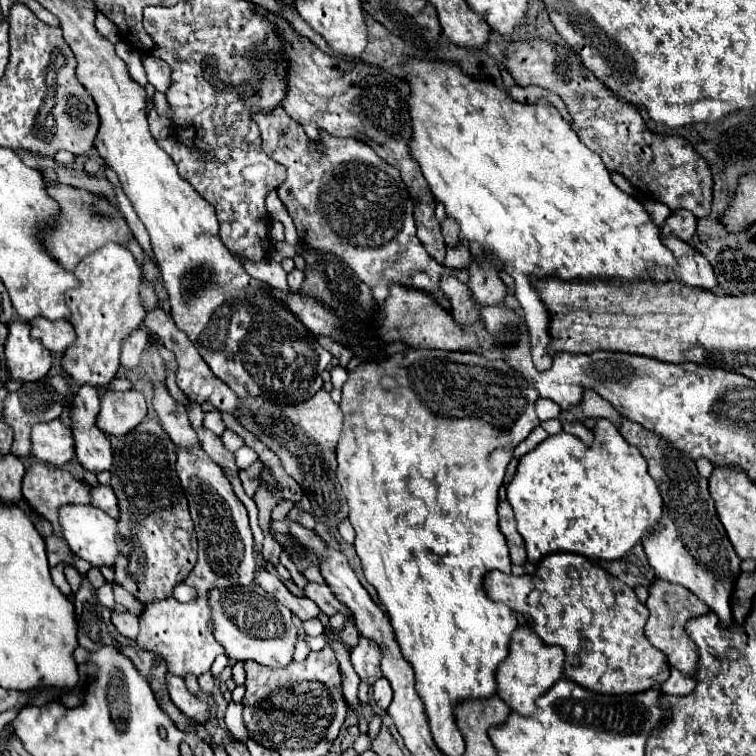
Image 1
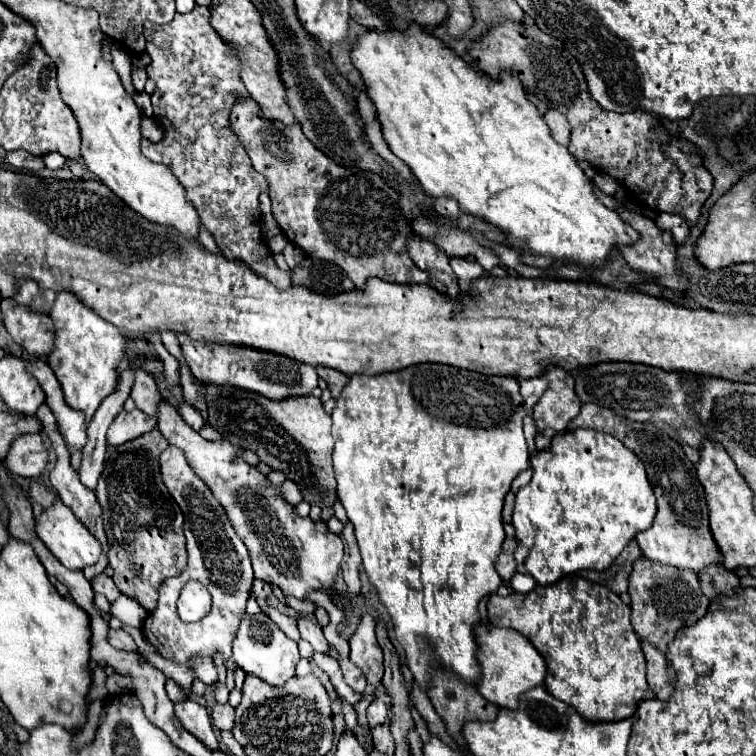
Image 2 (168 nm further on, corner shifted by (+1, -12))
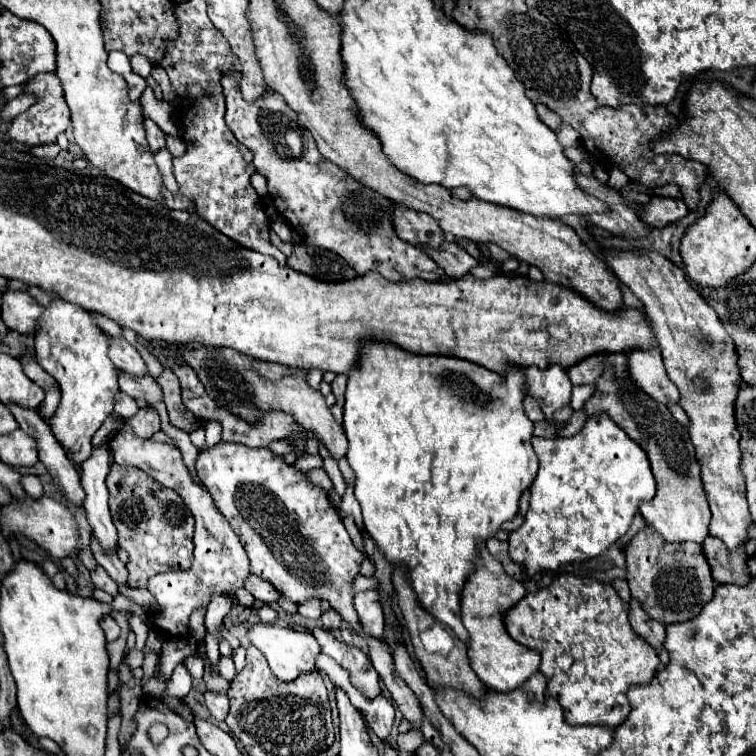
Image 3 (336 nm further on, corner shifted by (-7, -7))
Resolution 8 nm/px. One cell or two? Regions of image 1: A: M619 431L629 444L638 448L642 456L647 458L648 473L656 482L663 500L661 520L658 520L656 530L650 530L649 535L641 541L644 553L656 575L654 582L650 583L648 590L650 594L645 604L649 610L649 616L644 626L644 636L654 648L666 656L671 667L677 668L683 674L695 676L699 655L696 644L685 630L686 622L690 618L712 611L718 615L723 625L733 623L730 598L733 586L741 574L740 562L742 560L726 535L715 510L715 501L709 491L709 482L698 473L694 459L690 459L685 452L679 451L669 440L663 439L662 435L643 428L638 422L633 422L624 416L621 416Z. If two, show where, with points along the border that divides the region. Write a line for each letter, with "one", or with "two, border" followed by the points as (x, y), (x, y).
A: two, border (656, 576), (668, 582), (681, 584), (704, 602), (710, 610)

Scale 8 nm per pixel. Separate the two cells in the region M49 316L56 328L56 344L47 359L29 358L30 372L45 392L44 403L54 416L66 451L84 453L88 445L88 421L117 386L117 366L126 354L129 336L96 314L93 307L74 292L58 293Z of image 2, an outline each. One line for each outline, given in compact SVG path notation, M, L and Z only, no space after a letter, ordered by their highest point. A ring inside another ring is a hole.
M74 292L58 293L49 316L56 328L56 344L45 360L63 389L66 404L74 410L82 410L90 420L102 400L117 386L117 366L126 354L129 336L96 314L93 307Z
M29 358L30 372L39 381L45 392L45 404L50 408L65 442L66 451L84 453L88 445L88 419L82 410L74 410L65 402L63 389L48 361Z

